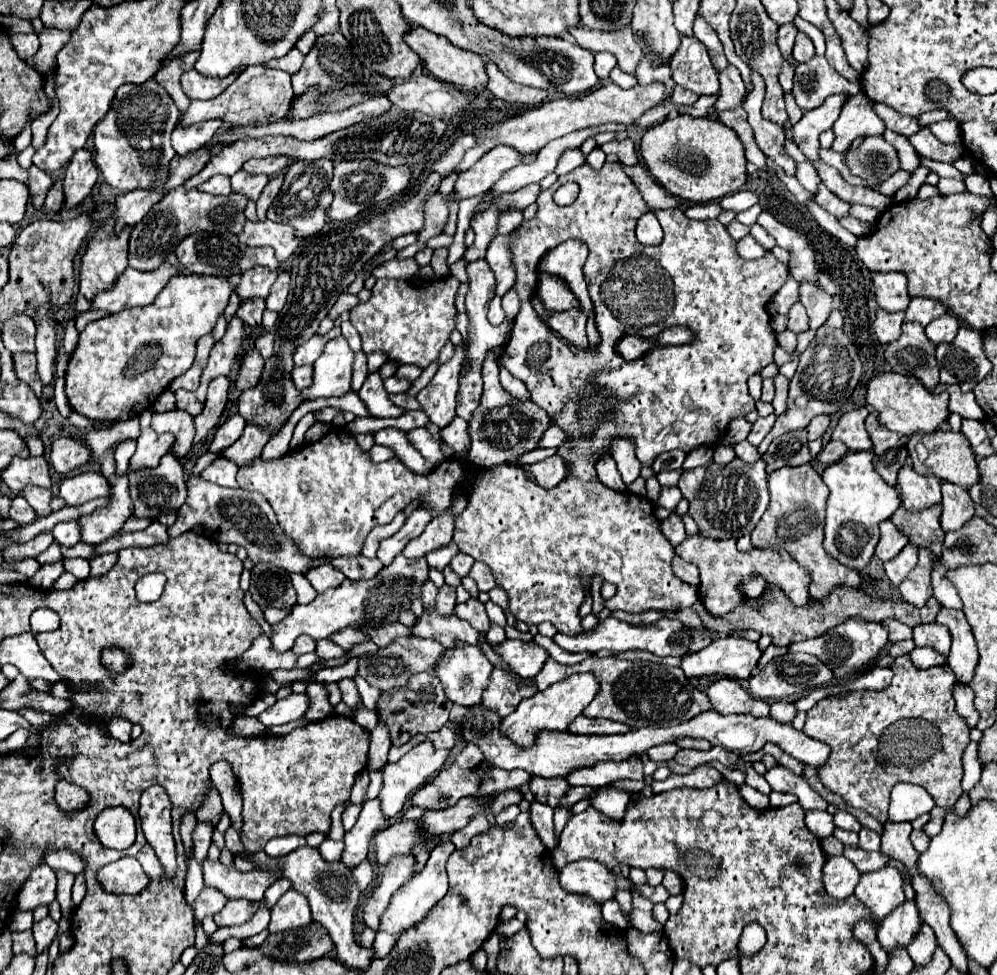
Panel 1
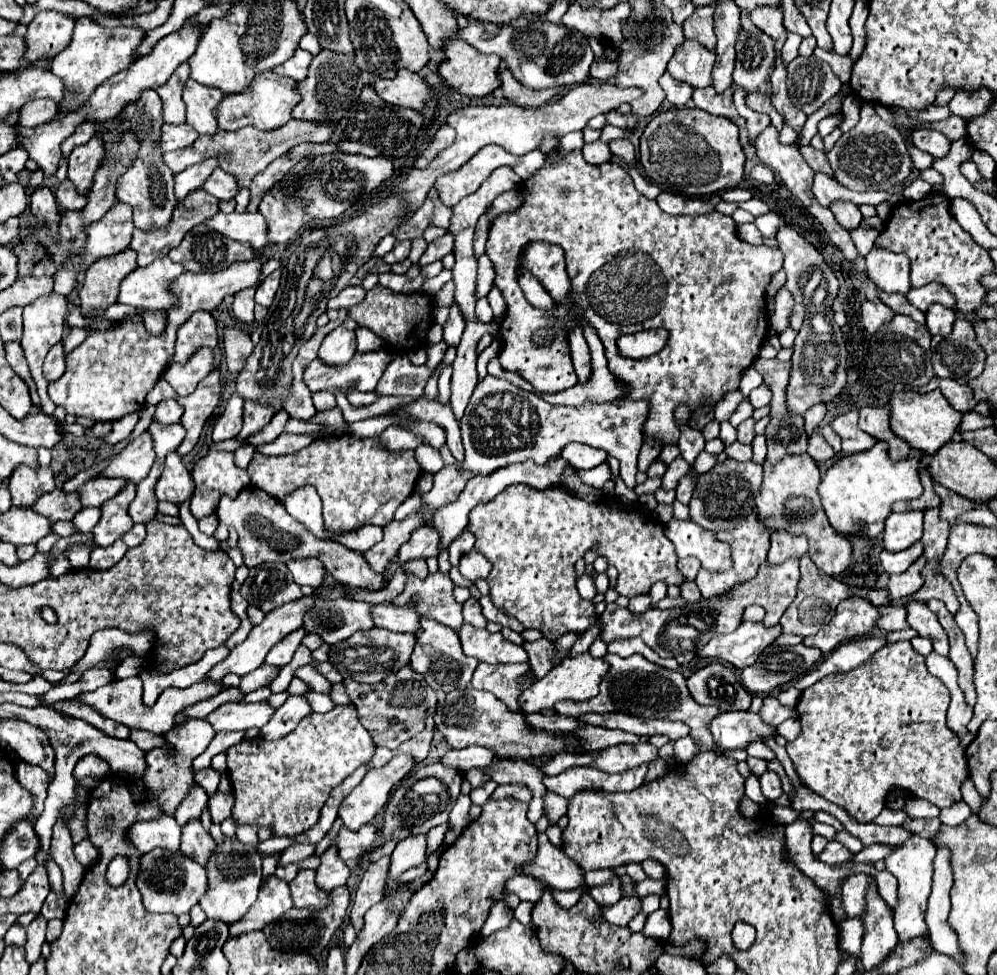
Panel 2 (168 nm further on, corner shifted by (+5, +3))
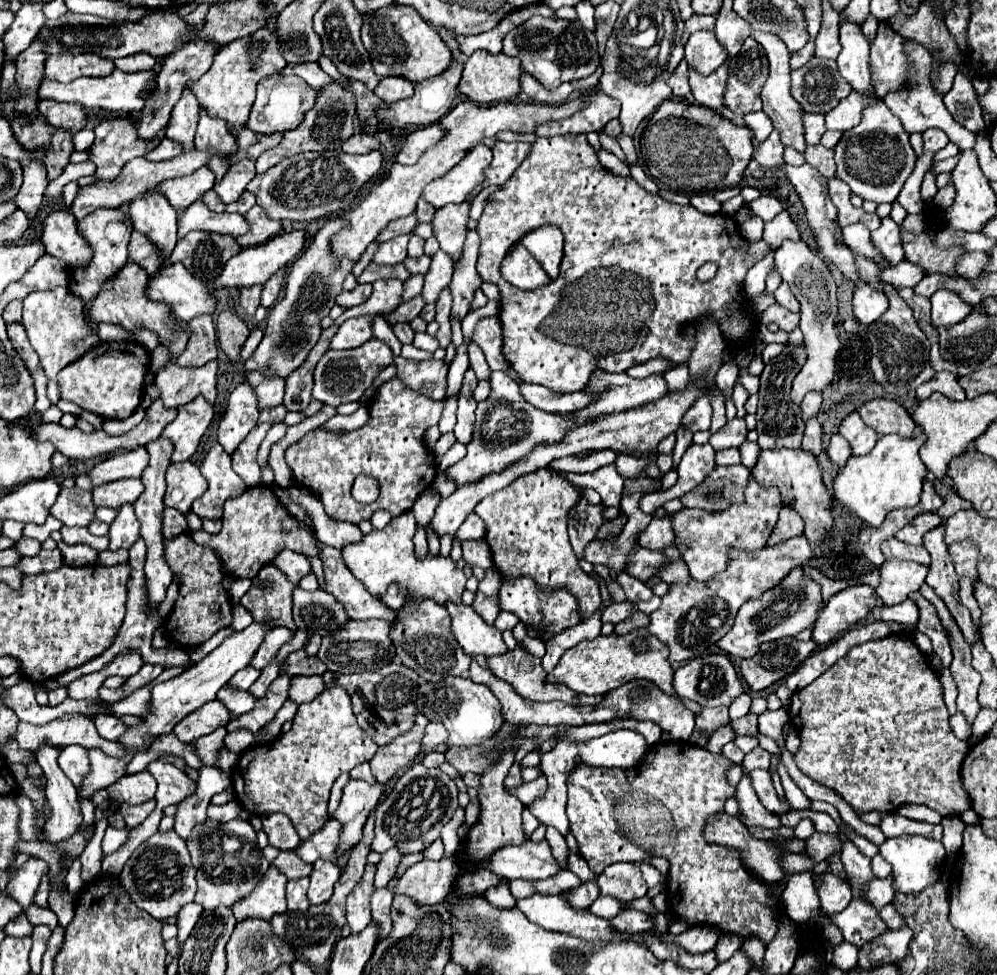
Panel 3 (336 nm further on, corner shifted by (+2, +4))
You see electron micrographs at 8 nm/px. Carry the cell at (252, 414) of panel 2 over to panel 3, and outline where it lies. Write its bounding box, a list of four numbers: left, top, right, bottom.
[246,372,284,410]

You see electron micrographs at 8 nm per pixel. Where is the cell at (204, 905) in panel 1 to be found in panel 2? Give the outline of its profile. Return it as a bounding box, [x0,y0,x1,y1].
[137,849,207,913]

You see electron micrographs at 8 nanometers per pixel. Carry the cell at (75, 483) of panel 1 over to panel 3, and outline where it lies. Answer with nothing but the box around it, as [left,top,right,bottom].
[92,478,144,508]

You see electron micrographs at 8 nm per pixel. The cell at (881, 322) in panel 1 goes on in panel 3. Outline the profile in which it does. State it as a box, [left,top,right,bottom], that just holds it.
[852,284,888,326]

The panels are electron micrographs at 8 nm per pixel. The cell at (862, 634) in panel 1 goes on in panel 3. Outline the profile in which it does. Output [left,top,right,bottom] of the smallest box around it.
[812,586,884,646]

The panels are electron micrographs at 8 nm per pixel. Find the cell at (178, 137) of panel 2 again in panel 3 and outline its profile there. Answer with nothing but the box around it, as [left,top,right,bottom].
[146,138,184,160]

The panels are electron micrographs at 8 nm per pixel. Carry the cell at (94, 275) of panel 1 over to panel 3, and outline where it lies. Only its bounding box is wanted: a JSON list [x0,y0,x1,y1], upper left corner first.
[88,260,188,352]

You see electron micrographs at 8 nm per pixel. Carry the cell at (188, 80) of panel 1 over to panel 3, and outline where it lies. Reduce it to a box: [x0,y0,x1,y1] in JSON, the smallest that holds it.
[194,110,236,180]

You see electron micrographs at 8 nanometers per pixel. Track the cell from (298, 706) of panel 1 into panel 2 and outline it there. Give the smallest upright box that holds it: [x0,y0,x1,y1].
[205,701,275,731]

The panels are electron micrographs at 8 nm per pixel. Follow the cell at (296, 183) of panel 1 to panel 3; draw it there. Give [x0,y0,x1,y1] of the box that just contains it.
[238,206,282,248]

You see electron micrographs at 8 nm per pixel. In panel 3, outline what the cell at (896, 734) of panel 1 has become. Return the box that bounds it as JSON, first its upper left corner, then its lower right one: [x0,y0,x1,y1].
[790,632,970,816]

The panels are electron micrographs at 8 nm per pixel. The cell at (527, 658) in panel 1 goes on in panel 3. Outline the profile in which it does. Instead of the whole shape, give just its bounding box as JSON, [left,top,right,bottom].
[446,604,508,656]

